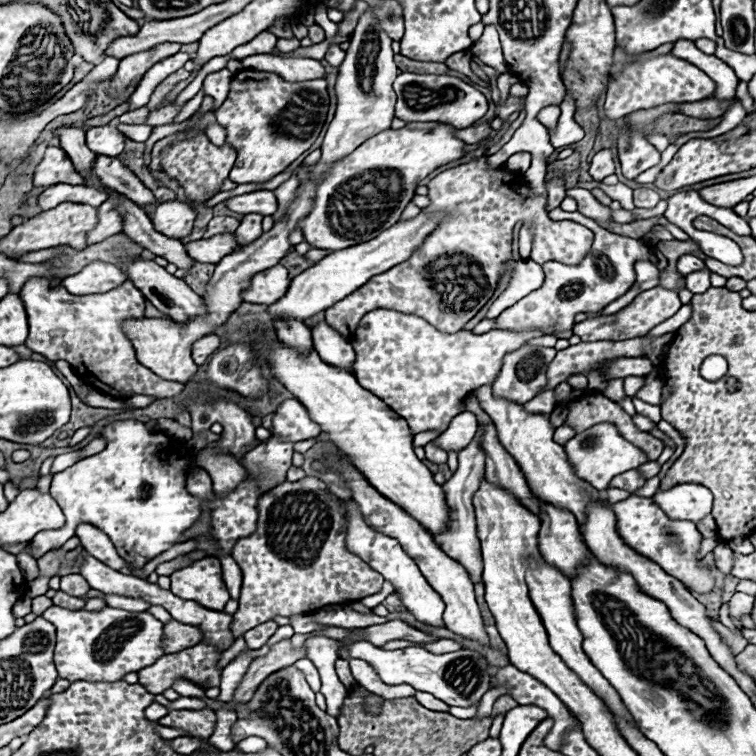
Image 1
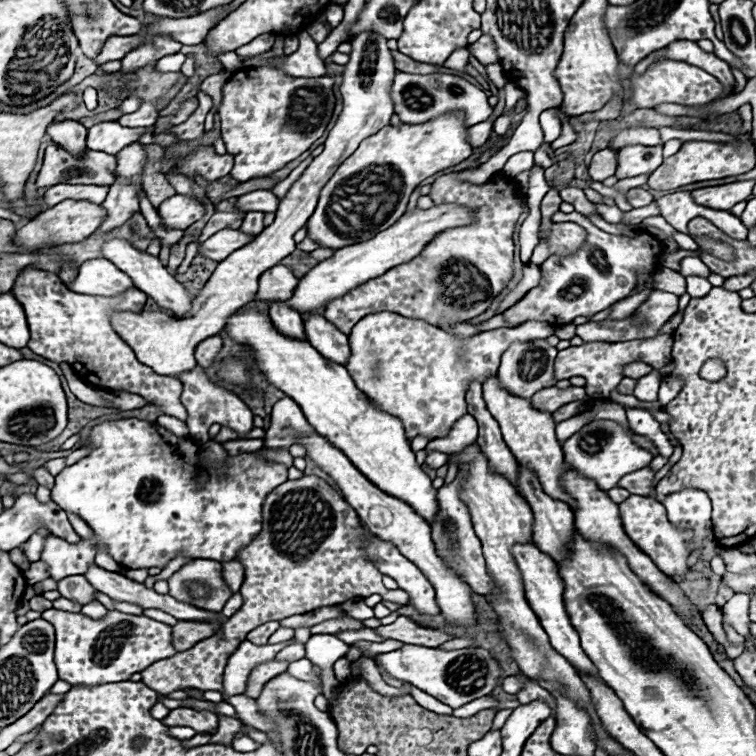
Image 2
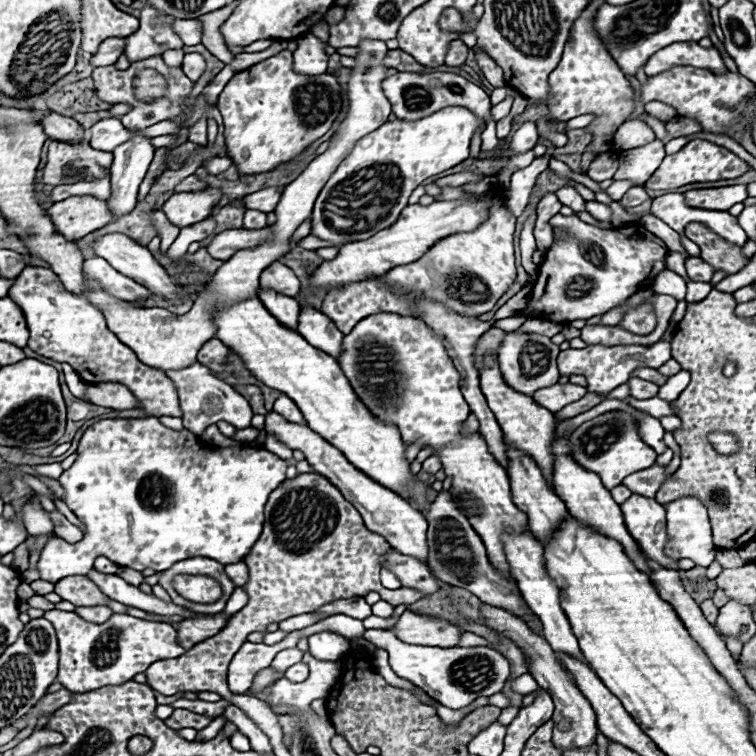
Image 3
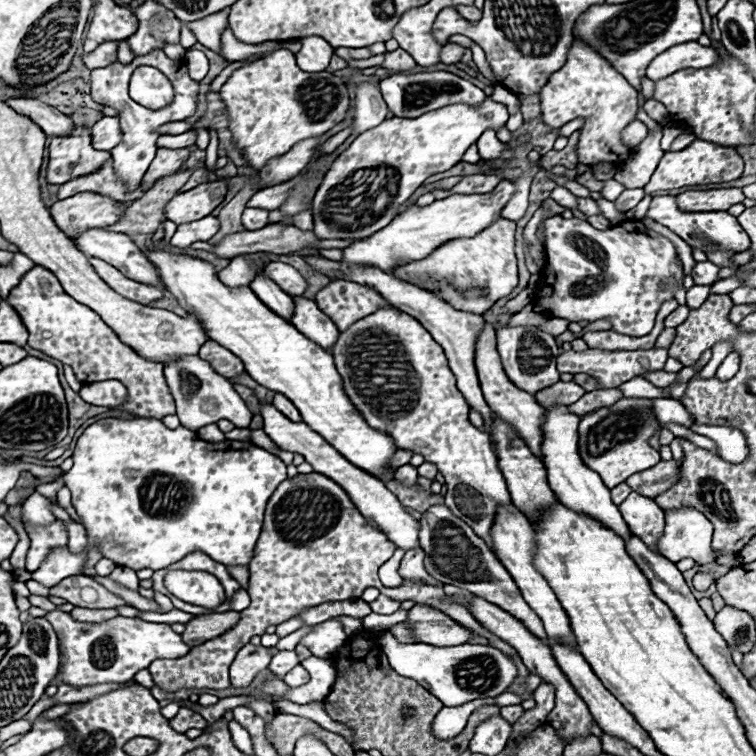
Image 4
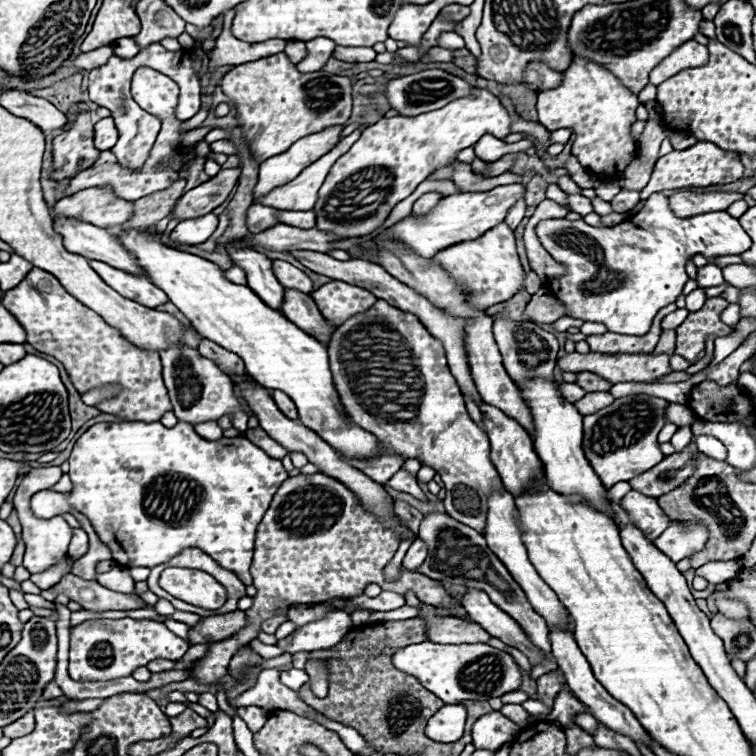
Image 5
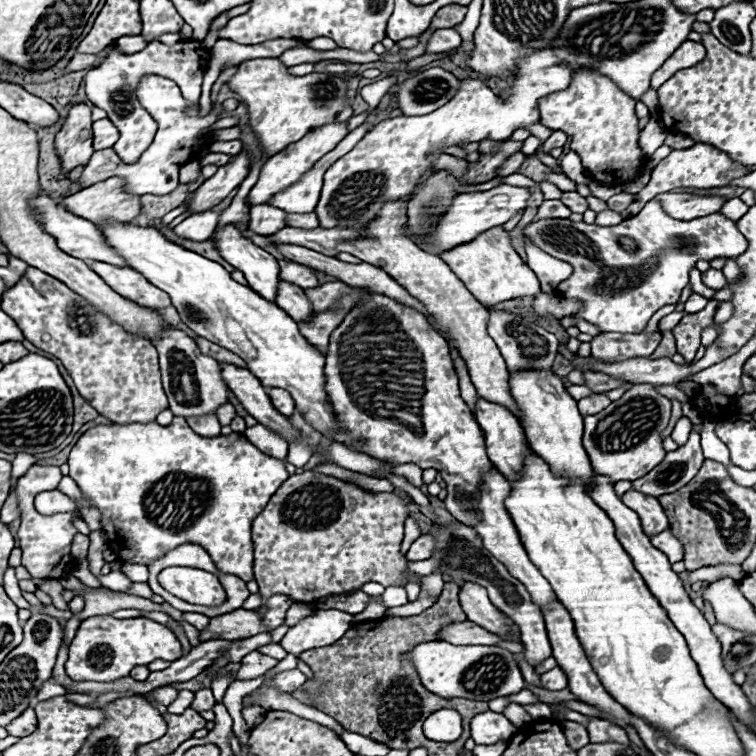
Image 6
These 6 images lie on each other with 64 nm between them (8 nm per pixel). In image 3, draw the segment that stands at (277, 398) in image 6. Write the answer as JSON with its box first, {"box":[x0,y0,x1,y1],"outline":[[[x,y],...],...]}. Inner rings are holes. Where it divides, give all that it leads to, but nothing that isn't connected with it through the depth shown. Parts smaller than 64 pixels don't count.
{"box":[274,396,306,424],"outline":[[[280,396],[276,402],[274,402],[274,412],[280,414],[284,420],[288,422],[294,422],[294,424],[306,424],[302,412],[298,410],[298,406],[288,398],[288,396]]]}

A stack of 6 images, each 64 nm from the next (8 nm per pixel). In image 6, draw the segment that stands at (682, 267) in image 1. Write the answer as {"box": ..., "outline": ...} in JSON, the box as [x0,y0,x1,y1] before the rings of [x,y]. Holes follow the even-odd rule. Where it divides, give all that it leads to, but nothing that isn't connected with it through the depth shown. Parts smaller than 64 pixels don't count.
{"box":[702,268,726,290],"outline":[[[708,268],[706,272],[702,272],[702,282],[704,282],[704,286],[714,288],[714,290],[720,290],[726,286],[726,278],[724,278],[722,270],[714,270],[714,268]]]}

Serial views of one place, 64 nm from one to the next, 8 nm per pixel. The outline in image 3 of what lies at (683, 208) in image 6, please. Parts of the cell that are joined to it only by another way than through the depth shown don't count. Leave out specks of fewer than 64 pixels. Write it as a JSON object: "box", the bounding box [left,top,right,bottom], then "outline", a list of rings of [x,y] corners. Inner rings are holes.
{"box":[684,184,748,210],"outline":[[[746,184],[724,186],[724,188],[704,188],[704,190],[690,190],[684,193],[690,206],[704,208],[704,210],[728,210],[738,202],[748,198]]]}

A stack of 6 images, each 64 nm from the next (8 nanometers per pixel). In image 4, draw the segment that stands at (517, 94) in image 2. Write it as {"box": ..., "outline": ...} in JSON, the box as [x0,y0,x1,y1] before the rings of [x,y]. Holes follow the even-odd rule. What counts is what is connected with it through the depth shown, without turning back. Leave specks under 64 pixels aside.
{"box":[312,98,509,240],"outline":[[[486,98],[486,102],[478,108],[468,104],[452,104],[438,108],[434,112],[426,112],[420,118],[388,118],[378,128],[372,128],[370,132],[364,132],[358,136],[348,150],[344,150],[338,160],[328,170],[322,186],[318,188],[314,202],[312,202],[312,218],[314,218],[314,234],[322,240],[362,240],[378,232],[380,228],[388,226],[394,216],[398,214],[398,208],[410,198],[410,194],[422,186],[422,182],[428,176],[434,176],[438,172],[450,170],[454,164],[458,164],[470,144],[474,144],[480,134],[488,128],[498,130],[506,124],[509,118],[508,110],[504,104],[494,102]]]}

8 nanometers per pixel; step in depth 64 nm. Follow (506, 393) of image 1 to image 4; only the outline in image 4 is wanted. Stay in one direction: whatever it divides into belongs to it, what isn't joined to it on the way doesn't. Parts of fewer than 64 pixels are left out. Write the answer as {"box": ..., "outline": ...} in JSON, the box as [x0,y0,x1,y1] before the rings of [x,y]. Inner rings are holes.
{"box":[496,326,560,394],"outline":[[[502,326],[496,330],[496,340],[498,340],[498,354],[502,358],[504,372],[508,374],[510,382],[516,388],[534,394],[560,380],[560,374],[554,364],[554,356],[558,356],[560,350],[558,350],[554,336],[550,336],[542,330],[536,330],[534,326],[516,326],[516,328]]]}

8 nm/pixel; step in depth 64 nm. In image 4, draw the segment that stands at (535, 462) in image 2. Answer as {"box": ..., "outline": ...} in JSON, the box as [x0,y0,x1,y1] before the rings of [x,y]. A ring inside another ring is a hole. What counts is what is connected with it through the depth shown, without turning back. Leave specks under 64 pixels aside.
{"box":[476,324,546,460],"outline":[[[490,324],[484,326],[484,332],[480,332],[480,336],[476,340],[476,372],[478,372],[480,388],[484,392],[484,398],[490,406],[490,410],[496,412],[496,416],[502,422],[506,422],[514,428],[516,436],[526,442],[526,446],[532,450],[532,454],[536,458],[544,460],[544,456],[542,456],[542,436],[544,436],[542,426],[546,420],[546,412],[534,400],[534,396],[530,396],[528,392],[518,392],[518,388],[514,388],[514,384],[510,384],[510,380],[506,380],[506,374],[502,372],[500,356],[496,352],[496,330]]]}

